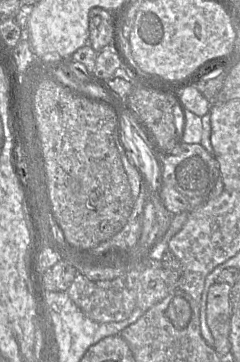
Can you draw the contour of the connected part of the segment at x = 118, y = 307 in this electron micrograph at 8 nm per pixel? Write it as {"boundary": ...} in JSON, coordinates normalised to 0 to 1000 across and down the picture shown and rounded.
{"boundary":[[[325,754],[275,807],[358,876],[413,892],[508,887],[533,878],[567,848],[567,815],[525,793],[517,765],[383,776]]]}

